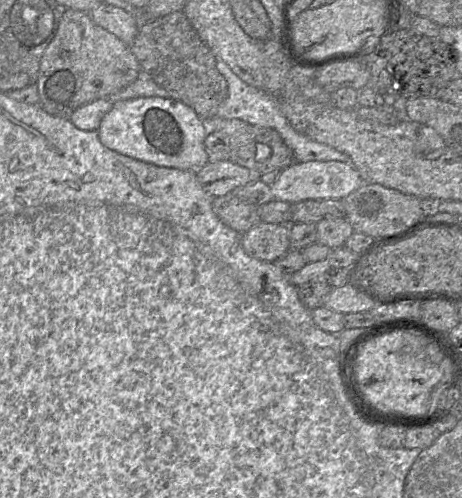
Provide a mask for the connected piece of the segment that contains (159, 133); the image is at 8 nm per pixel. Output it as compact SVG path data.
M172 98L118 101L103 117L97 133L106 148L155 166L197 171L209 163L204 145L209 134L207 122L191 107Z

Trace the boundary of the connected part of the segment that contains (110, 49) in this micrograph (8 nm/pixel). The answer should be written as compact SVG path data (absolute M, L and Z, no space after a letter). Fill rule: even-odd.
M66 9L57 33L44 51L40 62L37 80L38 105L50 115L70 119L72 113L78 108L96 100L106 99L133 83L140 71L140 64L130 45L95 24L88 12Z

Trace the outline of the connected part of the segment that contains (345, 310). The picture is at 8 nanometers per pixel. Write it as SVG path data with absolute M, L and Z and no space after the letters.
M347 284L342 287L331 288L324 307L342 315L347 315L369 312L375 307L375 304Z

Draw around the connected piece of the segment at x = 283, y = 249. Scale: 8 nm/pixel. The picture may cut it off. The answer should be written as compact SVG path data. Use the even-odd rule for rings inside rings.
M260 222L242 234L242 245L252 258L273 263L290 251L289 226Z

